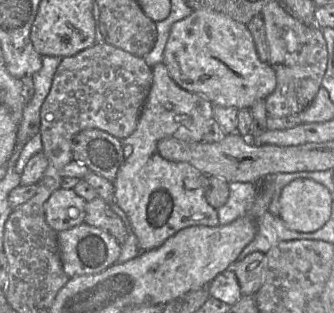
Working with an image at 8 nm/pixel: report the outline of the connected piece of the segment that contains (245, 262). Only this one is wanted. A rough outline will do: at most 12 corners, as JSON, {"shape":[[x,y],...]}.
{"shape":[[256,251],[230,268],[242,295],[254,295],[263,284],[267,259]]}

